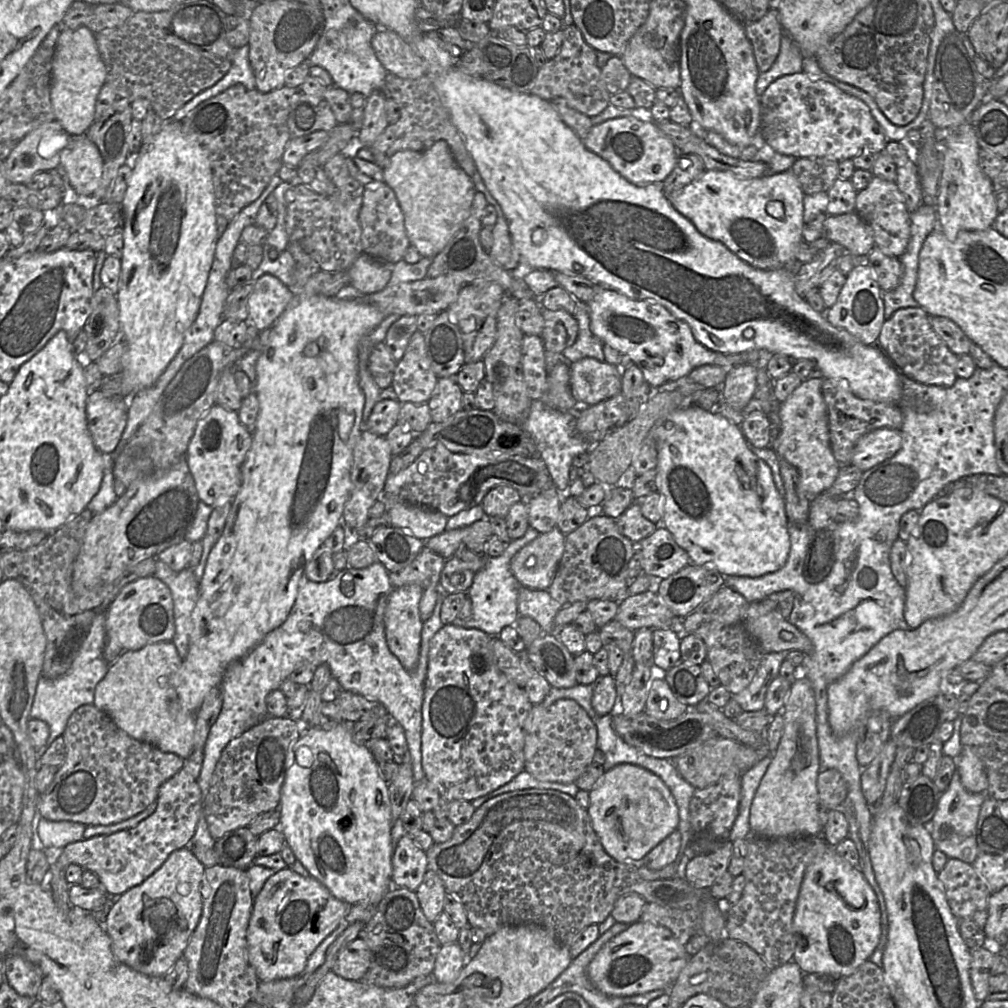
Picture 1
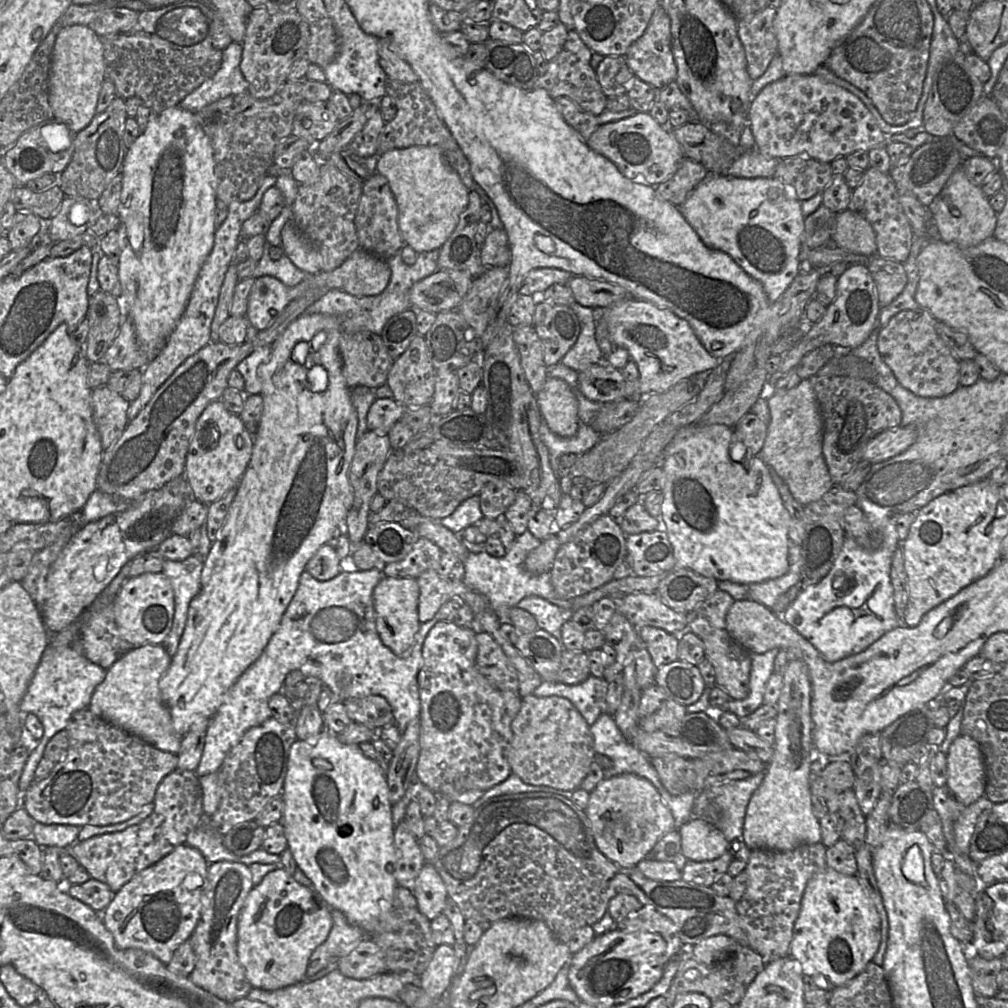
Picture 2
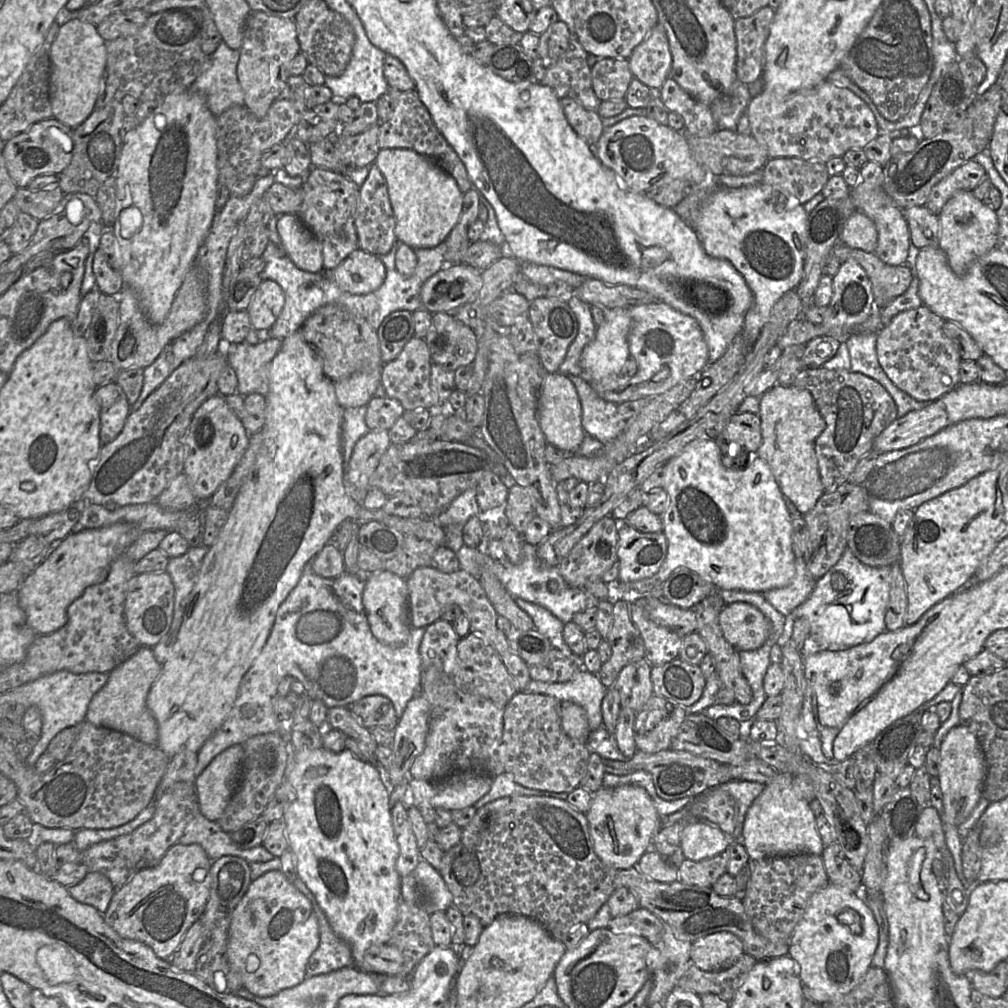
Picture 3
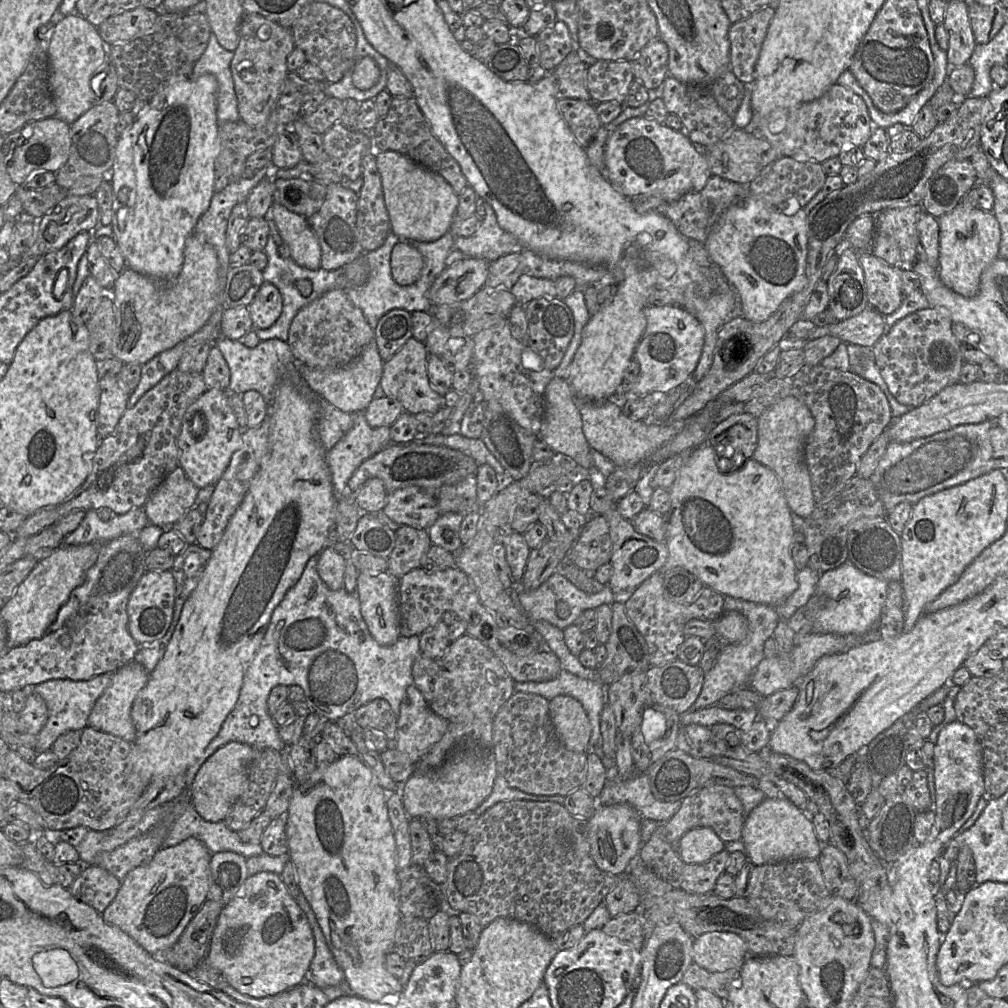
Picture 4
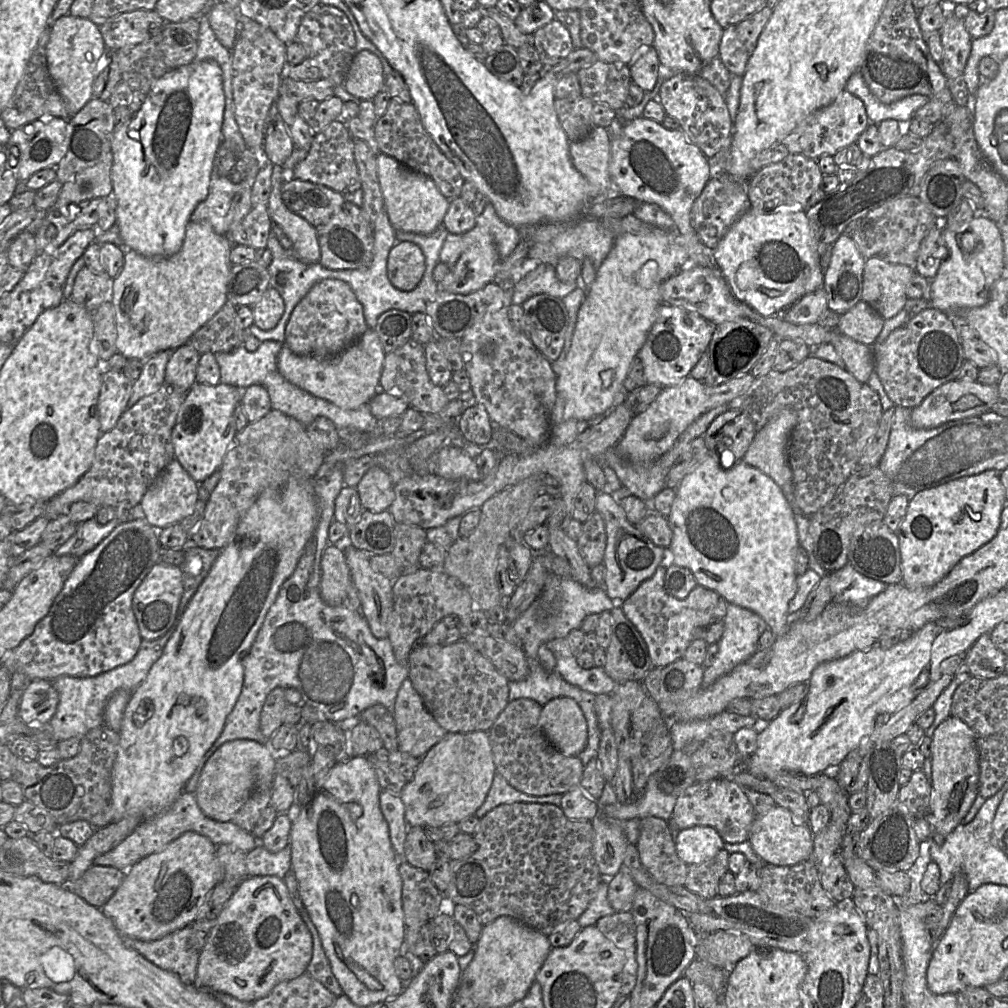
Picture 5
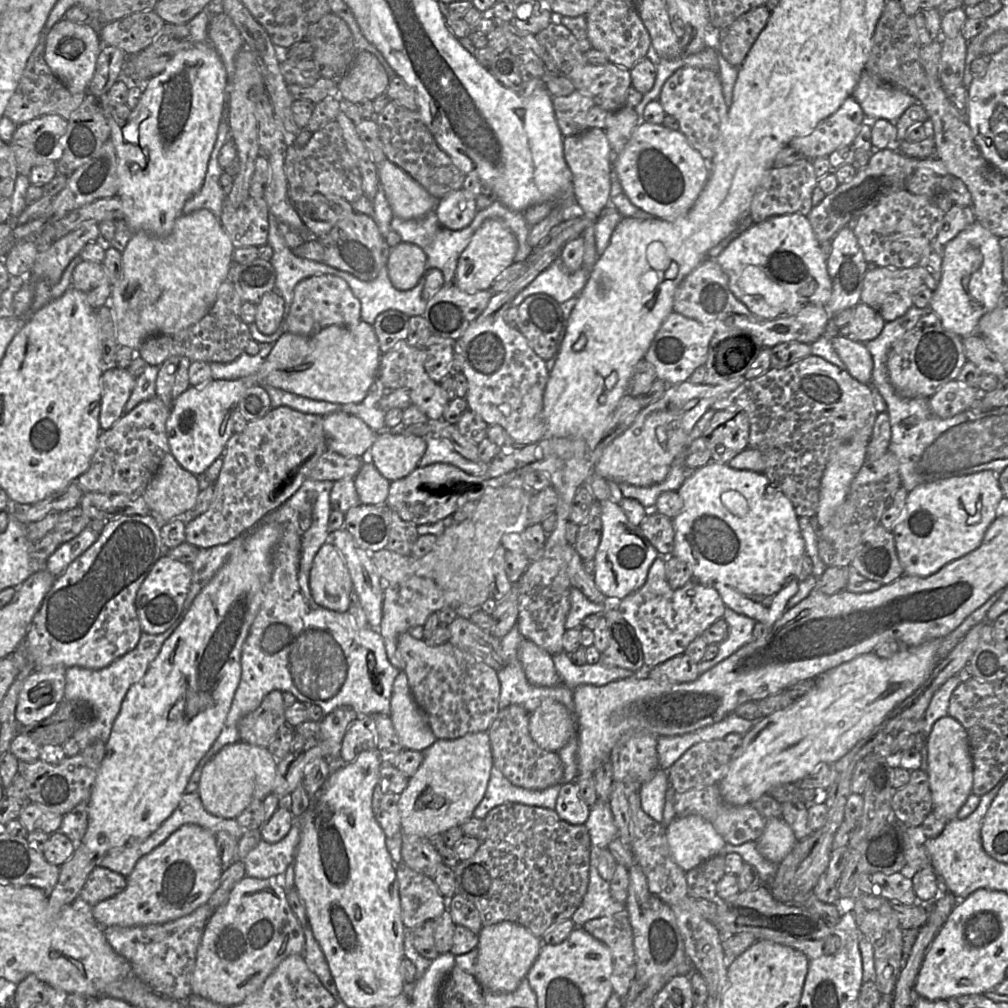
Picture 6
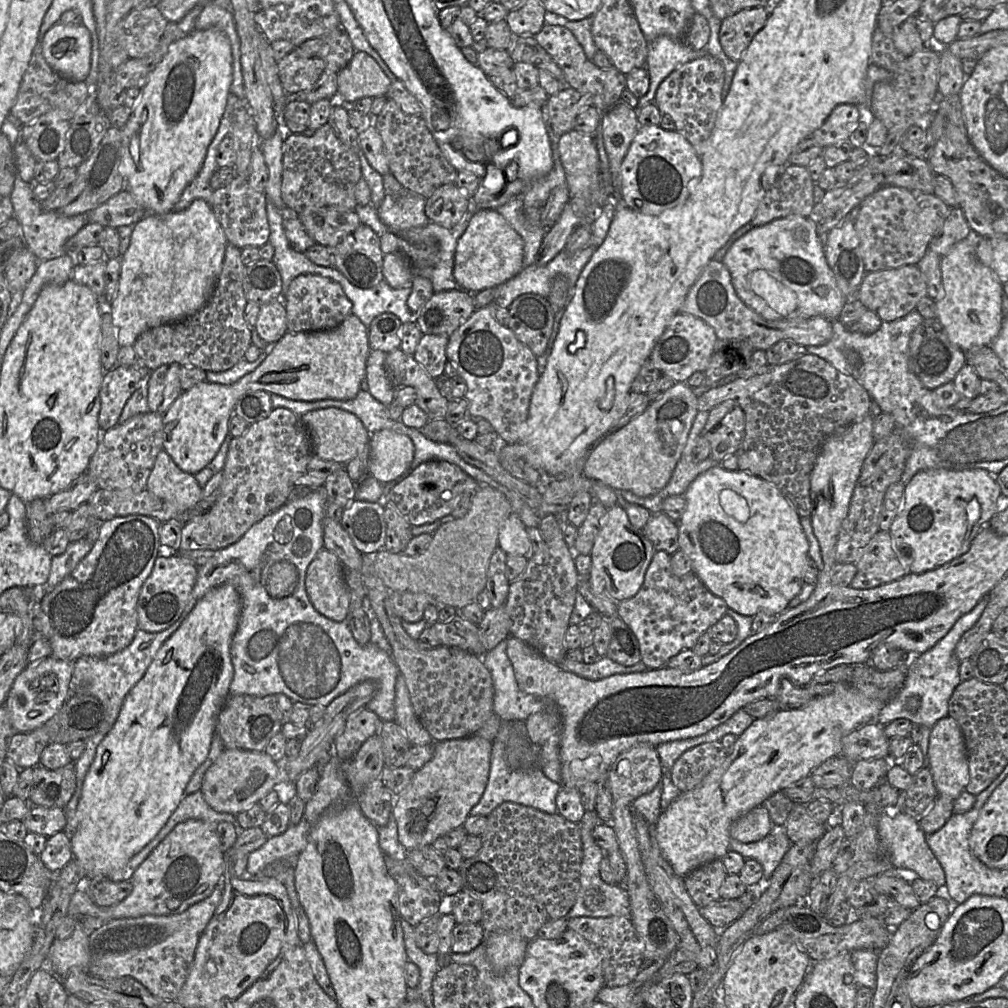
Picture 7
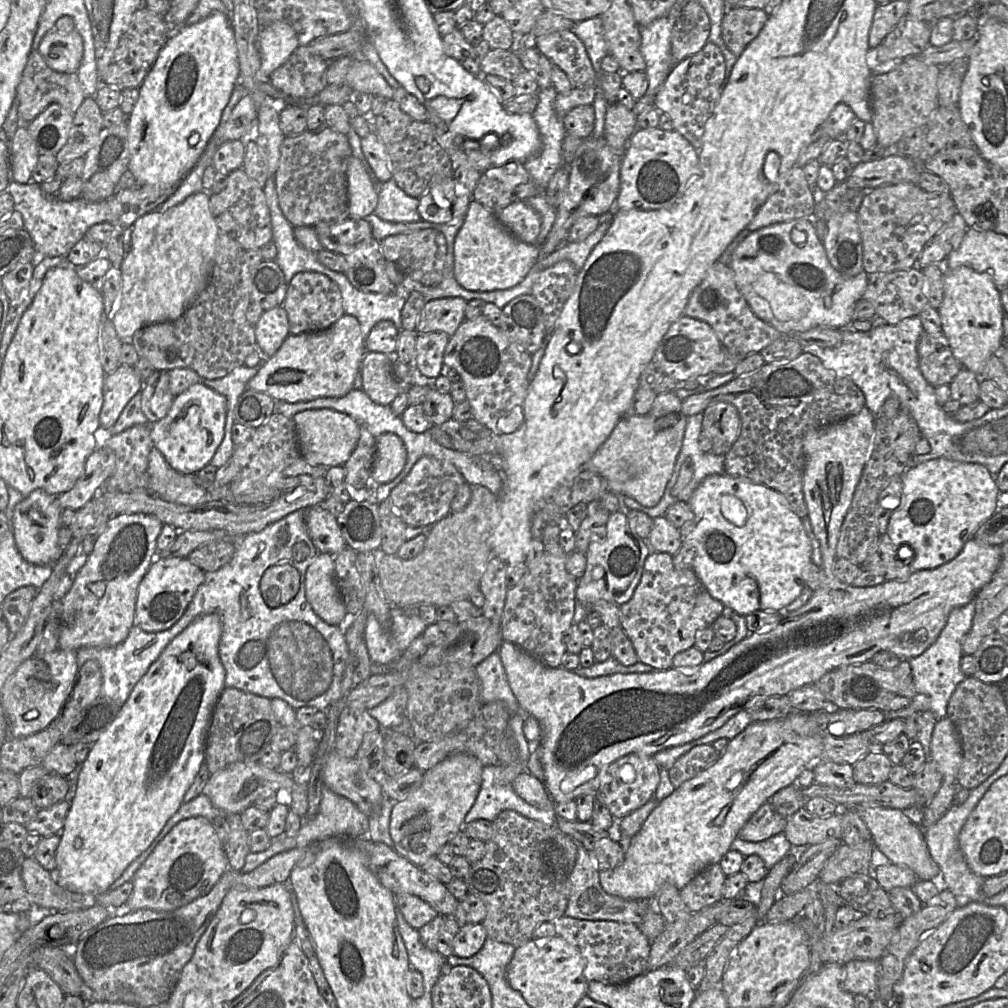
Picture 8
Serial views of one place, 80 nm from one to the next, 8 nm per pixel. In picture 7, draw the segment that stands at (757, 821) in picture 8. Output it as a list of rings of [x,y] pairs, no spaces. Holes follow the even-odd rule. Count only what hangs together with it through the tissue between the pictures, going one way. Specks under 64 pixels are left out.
[[[758,806],[732,823],[730,836],[742,843],[757,842],[765,838],[774,827],[768,810]]]

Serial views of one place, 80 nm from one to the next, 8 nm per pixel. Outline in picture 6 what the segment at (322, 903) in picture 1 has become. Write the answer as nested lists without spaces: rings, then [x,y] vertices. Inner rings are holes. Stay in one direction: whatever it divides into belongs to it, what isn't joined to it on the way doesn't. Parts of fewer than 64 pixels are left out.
[[[245,875],[235,884],[226,902],[214,911],[205,926],[191,977],[192,994],[226,1007],[239,1004],[263,984],[283,959],[293,954],[302,954],[304,947],[304,928],[289,906],[282,878],[272,876],[259,879]]]

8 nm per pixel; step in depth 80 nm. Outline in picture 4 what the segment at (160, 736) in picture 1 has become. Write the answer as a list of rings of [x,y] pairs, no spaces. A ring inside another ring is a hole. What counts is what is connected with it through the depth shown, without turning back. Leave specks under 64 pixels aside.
[[[135,660],[120,667],[113,673],[111,684],[96,700],[88,717],[88,726],[132,743],[136,737],[136,729],[131,718],[131,708],[137,694],[147,684],[149,676],[145,667]]]

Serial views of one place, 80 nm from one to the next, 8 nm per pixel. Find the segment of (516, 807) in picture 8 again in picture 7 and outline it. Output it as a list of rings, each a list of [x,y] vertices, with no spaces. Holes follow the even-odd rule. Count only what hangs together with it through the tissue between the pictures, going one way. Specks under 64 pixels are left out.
[[[507,721],[507,723],[504,723],[492,742],[488,782],[481,799],[470,810],[469,816],[487,817],[494,809],[505,802],[532,807],[547,814],[557,813],[556,798],[561,790],[561,785],[548,779],[539,766],[529,769],[512,770],[507,763],[505,747],[508,736],[511,734],[511,725],[514,722],[517,721]]]

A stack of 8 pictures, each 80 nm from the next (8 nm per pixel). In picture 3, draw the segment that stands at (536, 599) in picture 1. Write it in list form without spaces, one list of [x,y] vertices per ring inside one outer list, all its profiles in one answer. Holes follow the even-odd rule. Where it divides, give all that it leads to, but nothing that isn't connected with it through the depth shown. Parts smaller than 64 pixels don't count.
[[[514,598],[520,609],[526,612],[534,623],[534,629],[548,638],[553,648],[561,651],[566,657],[580,663],[580,657],[573,654],[563,638],[563,622],[546,608],[527,602],[521,598]]]

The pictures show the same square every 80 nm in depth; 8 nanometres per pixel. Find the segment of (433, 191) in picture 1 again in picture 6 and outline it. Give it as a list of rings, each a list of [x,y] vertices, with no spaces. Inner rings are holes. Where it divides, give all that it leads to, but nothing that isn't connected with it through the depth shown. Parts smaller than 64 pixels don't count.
[[[386,158],[377,167],[380,187],[394,216],[417,219],[435,209],[439,199],[396,164]]]

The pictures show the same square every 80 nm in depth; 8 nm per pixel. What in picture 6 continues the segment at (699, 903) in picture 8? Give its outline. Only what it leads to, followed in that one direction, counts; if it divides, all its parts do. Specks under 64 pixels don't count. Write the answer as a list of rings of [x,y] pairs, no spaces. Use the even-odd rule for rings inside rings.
[[[718,854],[687,871],[689,897],[713,899],[717,896],[717,884],[724,874],[726,874],[724,854]]]

